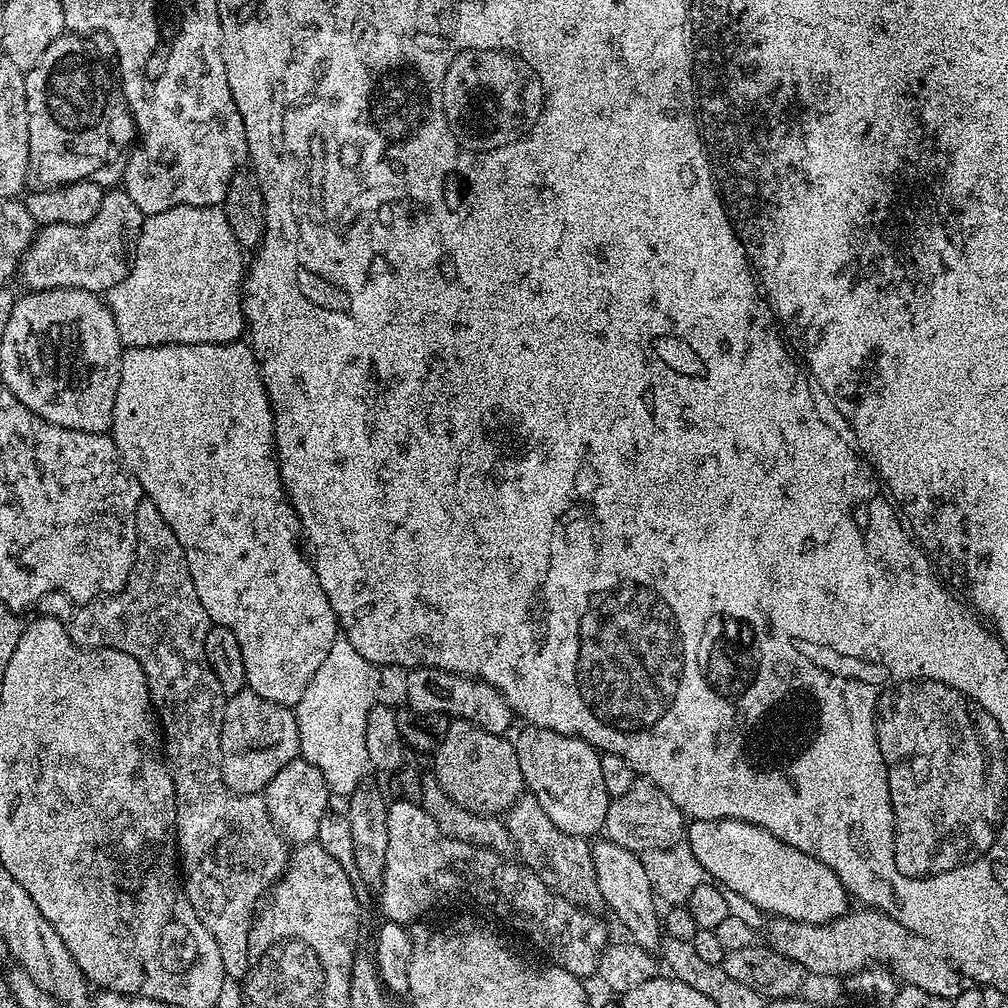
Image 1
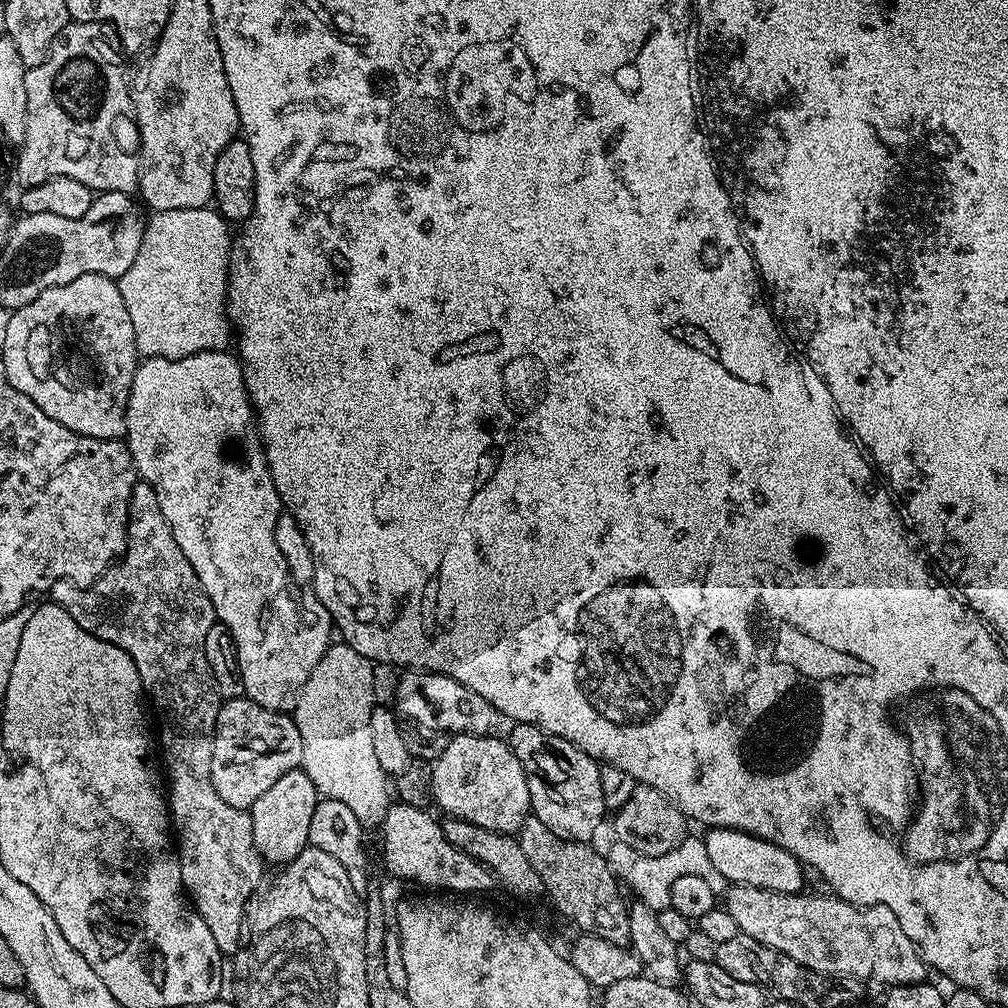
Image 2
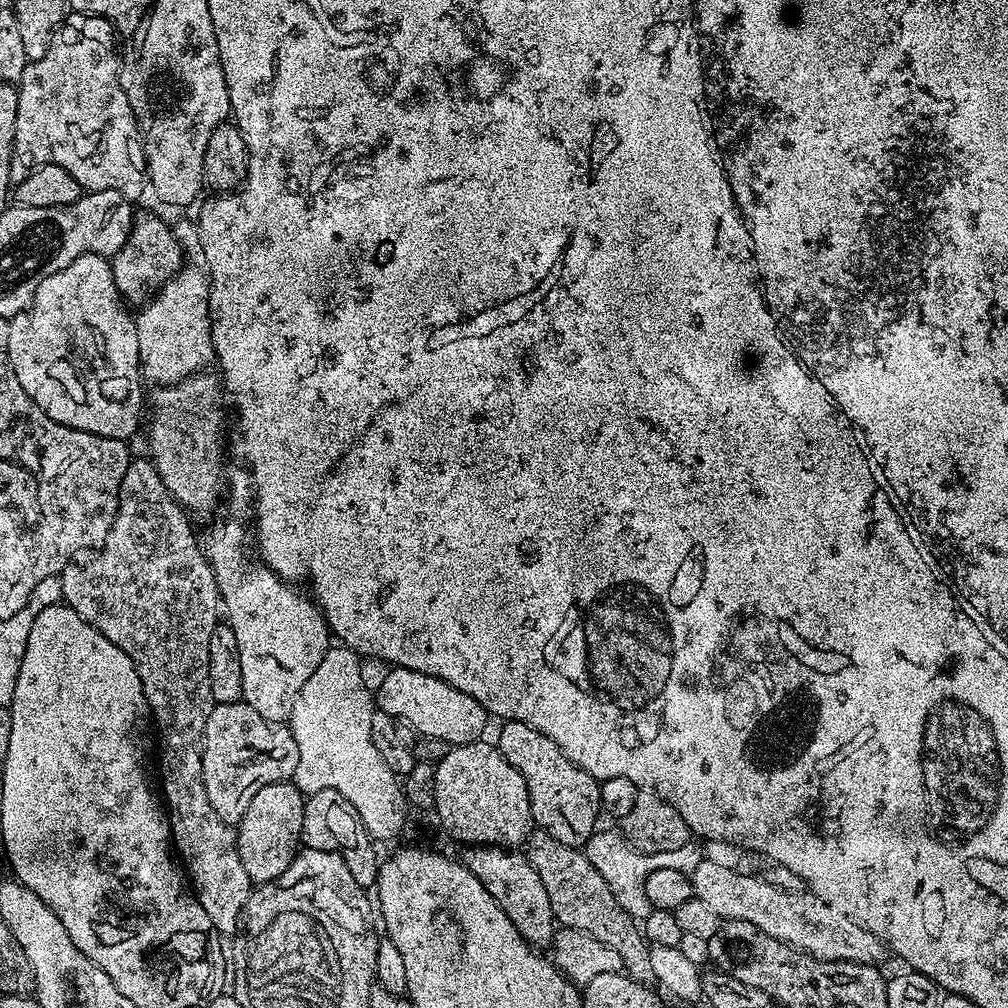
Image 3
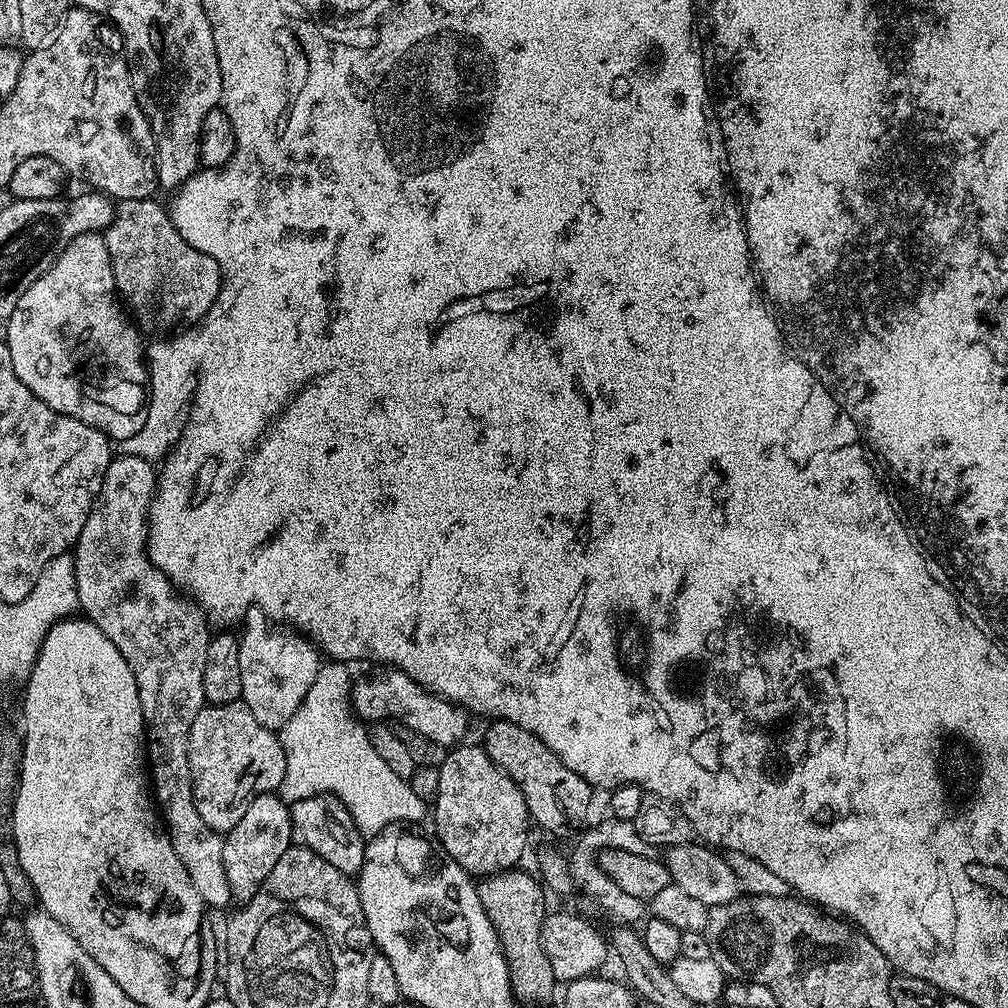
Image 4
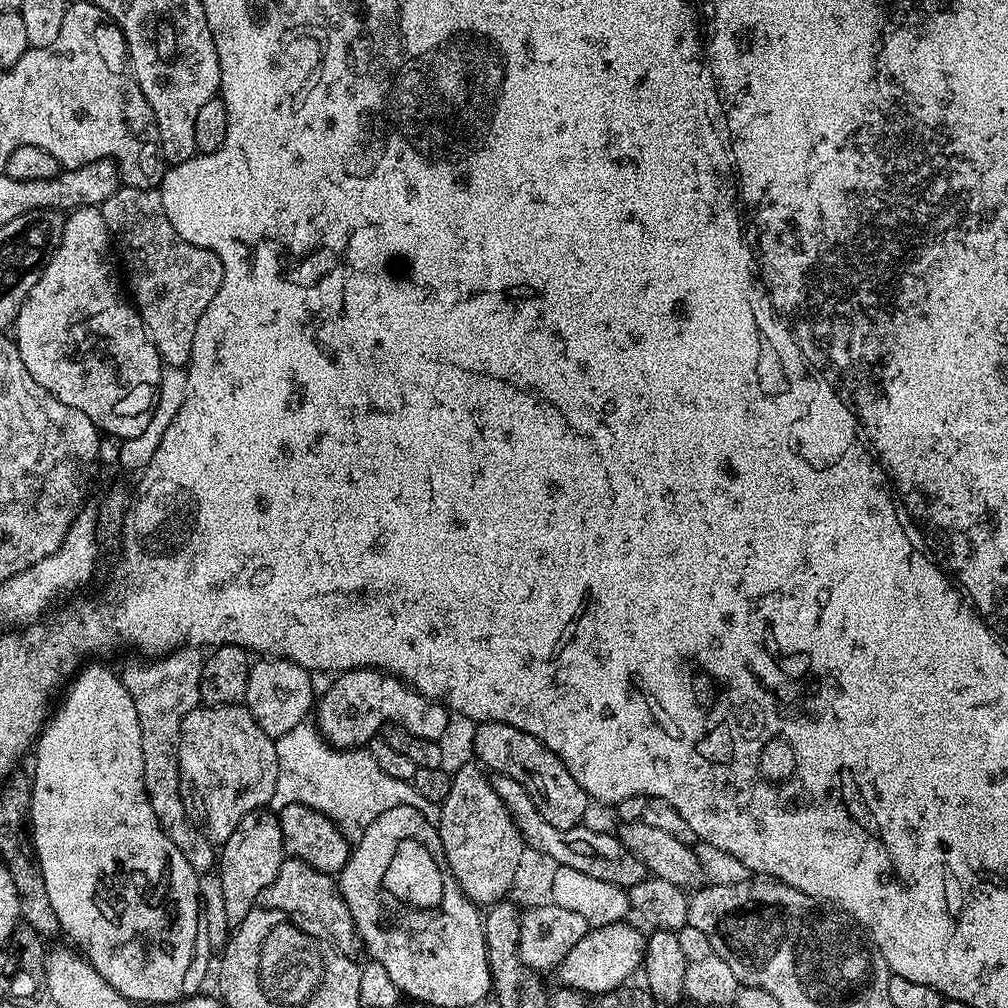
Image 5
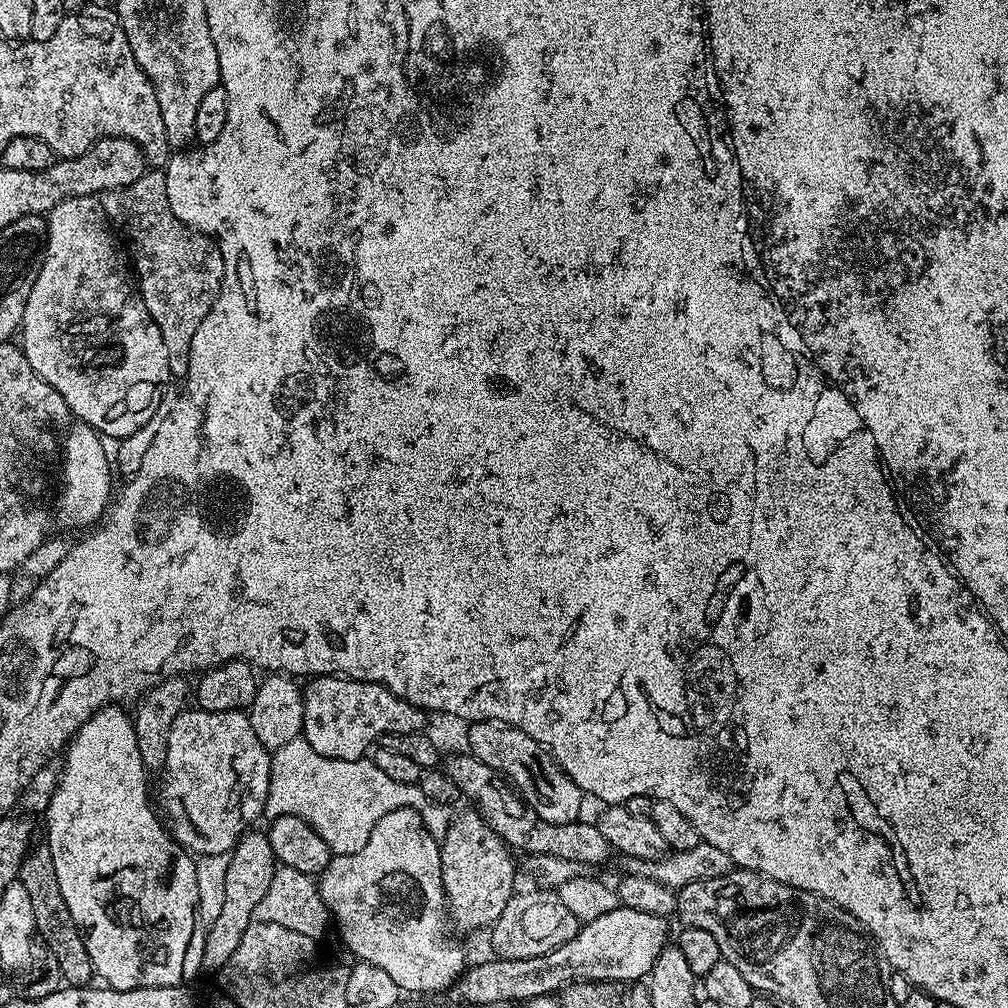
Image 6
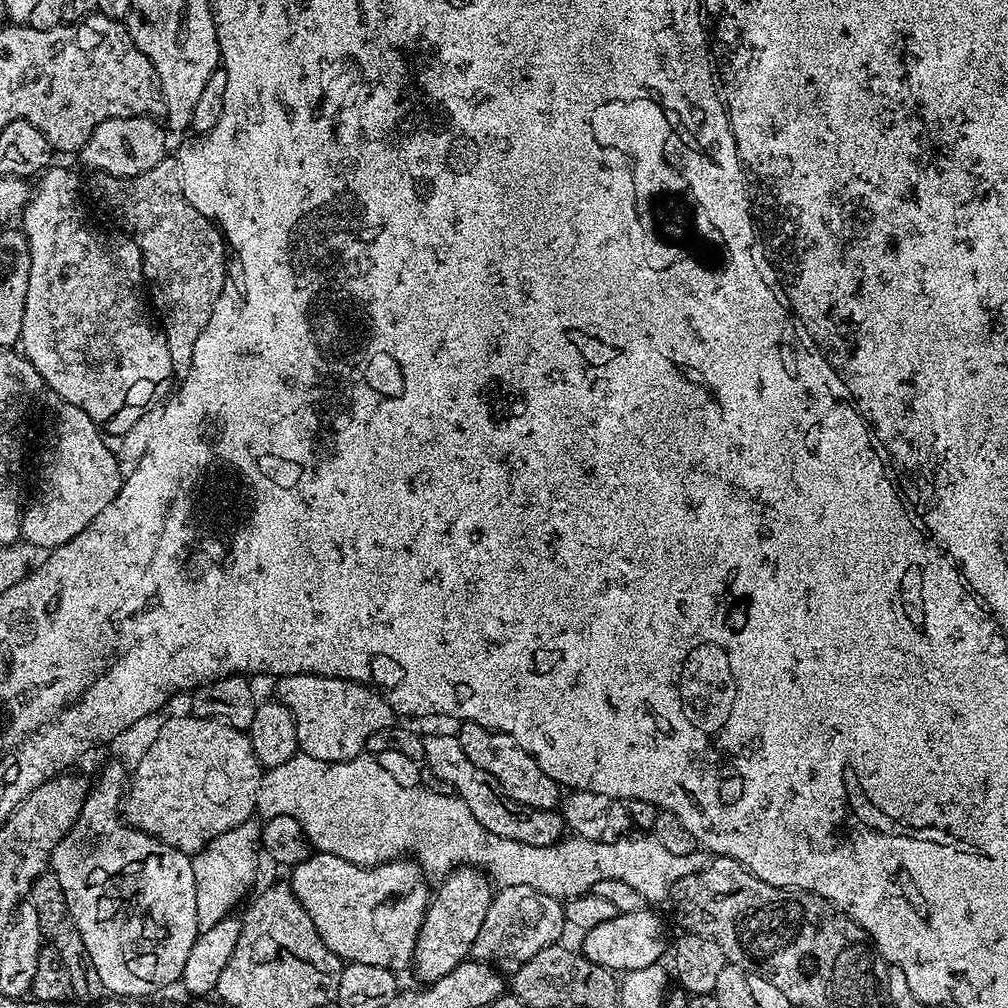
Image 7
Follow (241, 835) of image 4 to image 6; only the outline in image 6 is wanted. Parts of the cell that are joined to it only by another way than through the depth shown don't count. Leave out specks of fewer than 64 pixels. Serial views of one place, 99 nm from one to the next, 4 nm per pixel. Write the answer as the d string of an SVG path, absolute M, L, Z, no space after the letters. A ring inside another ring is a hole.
M245 831L228 856L226 902L222 902L222 911L218 918L207 925L204 949L200 952L200 964L208 972L223 973L234 950L238 950L238 942L242 942L242 934L246 934L246 925L250 922L250 914L254 914L254 906L258 906L258 902L266 898L266 890L270 890L270 882L276 873L278 861L267 835L263 831L256 831Z

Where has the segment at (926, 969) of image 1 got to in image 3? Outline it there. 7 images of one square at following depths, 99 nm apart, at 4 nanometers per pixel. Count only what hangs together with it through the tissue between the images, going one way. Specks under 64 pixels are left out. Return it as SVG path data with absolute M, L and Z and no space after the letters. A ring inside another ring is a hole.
M701 859L699 866L690 874L692 882L692 895L695 899L706 902L714 910L714 914L720 916L721 921L741 920L750 922L750 926L758 926L770 938L778 938L784 944L792 948L797 948L800 952L805 952L807 956L813 956L819 960L845 960L855 964L875 964L881 963L884 952L886 956L885 941L879 940L873 932L867 932L858 922L854 922L846 914L834 910L822 898L818 898L810 891L790 894L790 890L778 890L778 886L769 883L766 878L760 880L756 876L747 876L744 872L735 872L732 868L727 868L724 864L719 864L716 860Z

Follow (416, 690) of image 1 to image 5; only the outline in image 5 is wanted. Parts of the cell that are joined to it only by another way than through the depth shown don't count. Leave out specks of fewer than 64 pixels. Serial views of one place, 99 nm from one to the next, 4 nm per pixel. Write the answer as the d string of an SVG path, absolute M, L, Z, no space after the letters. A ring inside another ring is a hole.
M356 668L353 672L339 673L333 680L336 681L321 696L319 693L314 704L314 723L320 729L325 744L341 750L364 748L381 735L380 724L399 726L410 734L422 738L438 741L445 739L444 731L447 730L448 719L450 719L448 709L437 700L428 700L420 692L415 692L410 685L399 680L397 676L390 676L387 672L374 668Z

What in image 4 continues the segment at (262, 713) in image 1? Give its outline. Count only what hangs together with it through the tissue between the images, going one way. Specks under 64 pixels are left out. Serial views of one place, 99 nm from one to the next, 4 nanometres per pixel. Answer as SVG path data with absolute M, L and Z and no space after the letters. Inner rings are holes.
M243 702L214 704L203 708L198 718L194 718L194 726L190 726L188 765L192 771L194 806L202 822L206 822L206 826L213 828L215 832L226 834L234 830L234 826L238 826L250 801L279 789L286 774L286 754L279 735L273 729L262 726Z

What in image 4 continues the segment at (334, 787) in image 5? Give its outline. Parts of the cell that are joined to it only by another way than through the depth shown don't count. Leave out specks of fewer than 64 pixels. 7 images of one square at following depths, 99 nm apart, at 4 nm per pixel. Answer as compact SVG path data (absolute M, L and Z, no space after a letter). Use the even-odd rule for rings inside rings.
M344 662L325 663L314 678L310 690L306 690L302 706L294 710L294 718L290 718L290 722L286 722L279 733L280 744L286 754L286 774L280 783L278 795L289 802L311 796L336 796L346 806L346 810L350 810L350 818L354 818L360 833L371 838L391 824L422 819L426 804L414 794L409 781L394 774L381 755L374 750L365 721L352 711L354 676L348 673L348 668L349 665Z

